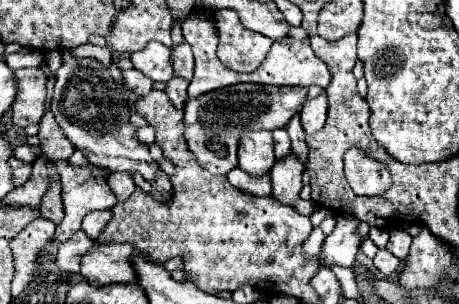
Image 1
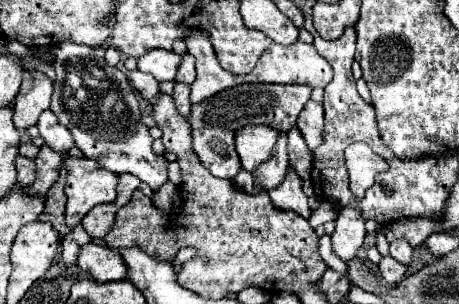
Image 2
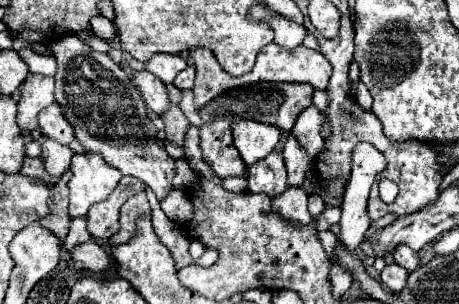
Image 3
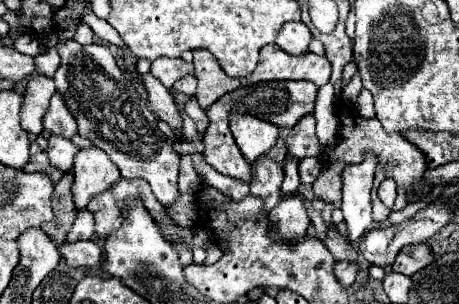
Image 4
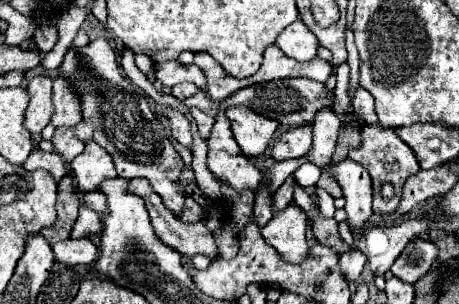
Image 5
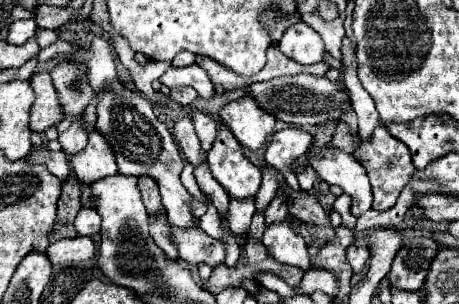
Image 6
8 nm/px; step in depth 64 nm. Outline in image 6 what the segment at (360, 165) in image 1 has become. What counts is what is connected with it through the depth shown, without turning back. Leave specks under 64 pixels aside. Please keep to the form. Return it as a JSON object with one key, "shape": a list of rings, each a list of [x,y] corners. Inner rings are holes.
{"shape":[[[328,148],[324,152],[324,158],[314,160],[312,166],[326,184],[340,186],[352,198],[352,206],[350,206],[352,216],[358,218],[372,208],[370,178],[364,172],[362,164],[354,160],[352,154],[344,154],[334,148]]]}

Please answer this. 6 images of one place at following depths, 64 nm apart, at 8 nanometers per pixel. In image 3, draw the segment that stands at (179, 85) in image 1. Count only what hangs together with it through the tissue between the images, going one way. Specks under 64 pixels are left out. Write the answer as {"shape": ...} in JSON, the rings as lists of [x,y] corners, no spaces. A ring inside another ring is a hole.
{"shape":[[[182,90],[182,98],[180,98],[180,110],[184,112],[184,116],[190,120],[190,124],[194,126],[200,126],[200,116],[198,116],[198,110],[196,106],[192,104],[192,90]]]}

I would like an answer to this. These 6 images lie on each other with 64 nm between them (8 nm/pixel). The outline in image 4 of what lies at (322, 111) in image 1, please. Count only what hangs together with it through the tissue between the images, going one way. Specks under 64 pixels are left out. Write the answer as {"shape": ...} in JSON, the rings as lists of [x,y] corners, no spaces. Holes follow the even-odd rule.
{"shape":[[[306,114],[286,138],[286,146],[294,156],[306,158],[306,156],[320,156],[322,148],[316,136],[316,118],[314,114]]]}

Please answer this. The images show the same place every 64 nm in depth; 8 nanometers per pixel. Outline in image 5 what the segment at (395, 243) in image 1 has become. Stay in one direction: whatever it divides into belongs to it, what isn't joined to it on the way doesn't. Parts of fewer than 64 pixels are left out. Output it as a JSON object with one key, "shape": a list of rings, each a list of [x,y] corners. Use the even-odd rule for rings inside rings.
{"shape":[[[416,238],[404,248],[404,252],[396,258],[390,270],[400,280],[414,284],[420,276],[424,276],[424,272],[428,272],[428,268],[432,268],[436,258],[438,248],[430,240]]]}

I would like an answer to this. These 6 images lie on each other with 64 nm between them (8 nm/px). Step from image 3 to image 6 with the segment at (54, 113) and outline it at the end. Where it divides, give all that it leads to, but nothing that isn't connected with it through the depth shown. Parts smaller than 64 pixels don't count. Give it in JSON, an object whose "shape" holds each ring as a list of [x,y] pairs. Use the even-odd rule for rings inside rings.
{"shape":[[[62,60],[52,70],[52,82],[58,92],[64,118],[80,116],[92,98],[92,88],[88,88],[84,72],[80,72],[80,68],[72,68],[72,64]]]}

